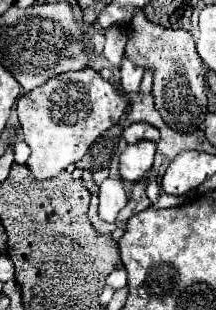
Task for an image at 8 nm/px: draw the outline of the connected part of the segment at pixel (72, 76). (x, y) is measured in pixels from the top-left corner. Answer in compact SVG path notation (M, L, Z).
M85 67L81 71L75 71L75 73L71 71L65 75L57 75L49 83L45 83L45 85L33 89L31 93L19 97L17 111L19 111L19 123L21 123L23 139L31 149L31 157L27 161L31 175L35 179L51 179L51 177L59 175L63 169L67 169L67 165L77 163L87 153L89 145L103 131L107 131L111 125L115 125L119 121L119 117L125 113L125 109L127 109L127 103L115 93L111 83L103 81L101 75L91 67Z

